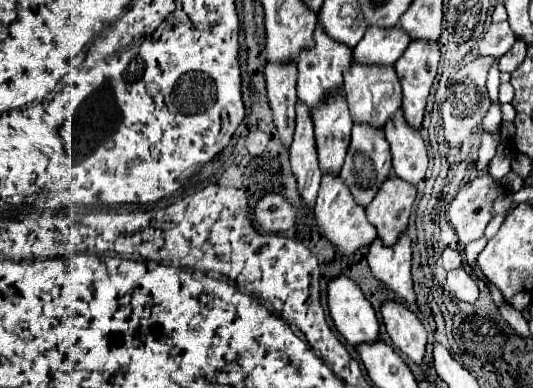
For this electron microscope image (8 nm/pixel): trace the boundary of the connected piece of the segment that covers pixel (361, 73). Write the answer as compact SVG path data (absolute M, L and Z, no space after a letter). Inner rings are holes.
M351 62L351 66L345 70L345 94L347 94L347 104L349 104L349 110L351 110L351 118L353 122L367 122L369 126L373 128L383 128L385 120L397 112L397 108L401 106L401 84L397 80L397 74L395 74L395 68L393 66L383 66L383 64L361 64L361 62ZM373 82L387 82L391 84L391 90L385 92L381 96L381 100L377 102L377 106L373 104L371 100L371 90L369 86Z

